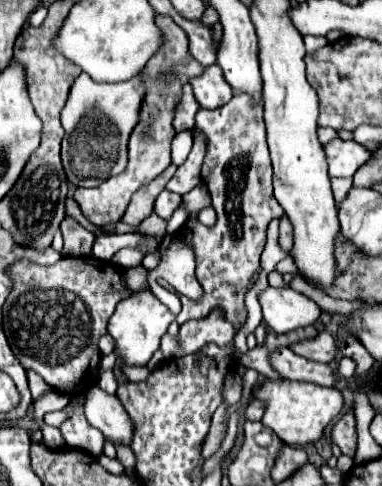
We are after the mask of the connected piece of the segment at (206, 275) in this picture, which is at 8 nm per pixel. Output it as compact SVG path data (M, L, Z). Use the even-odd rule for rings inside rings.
M248 94L234 96L222 108L200 110L196 114L196 128L200 128L200 132L206 136L202 182L208 186L218 222L214 226L205 226L197 217L190 216L180 232L194 250L198 282L204 288L204 300L200 300L200 304L192 304L192 300L178 294L166 280L158 278L162 288L174 292L180 299L180 325L188 320L202 320L214 312L214 308L222 308L224 318L230 320L236 330L246 320L244 294L252 274L260 266L268 222L284 214L272 194L272 166L262 114L264 104L256 104Z

